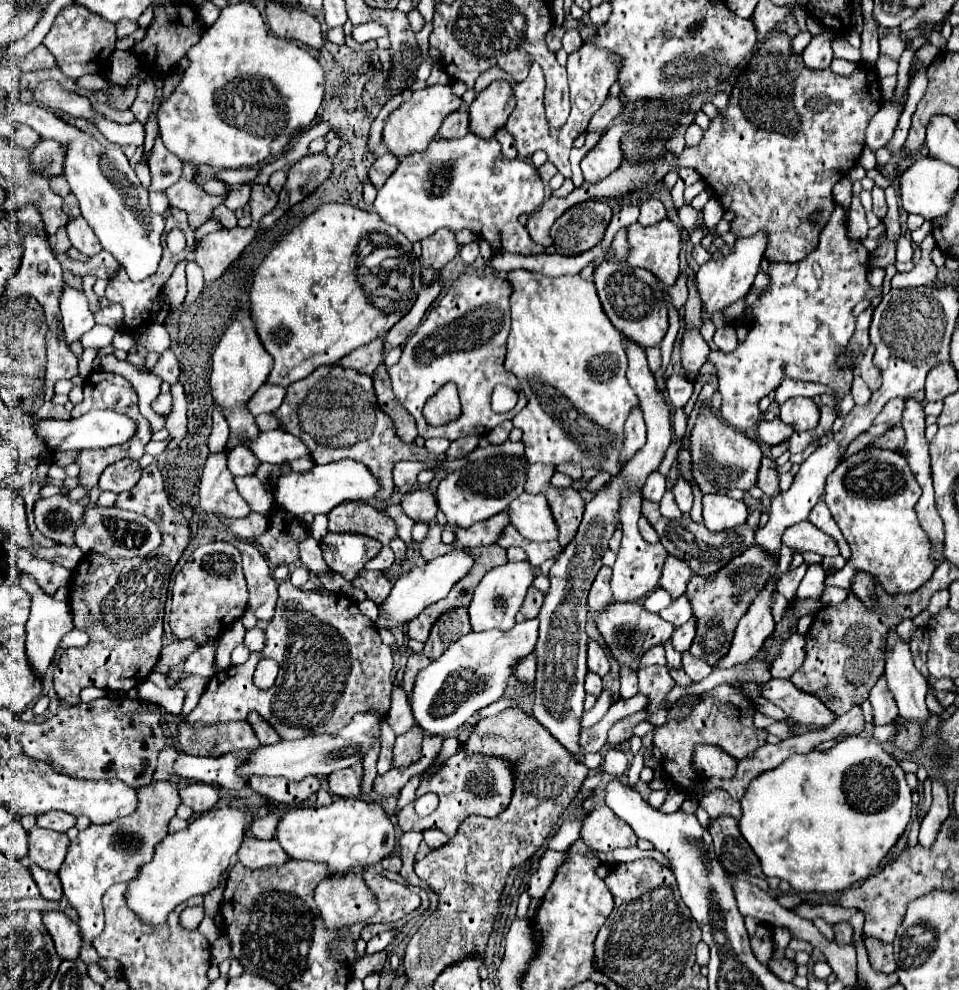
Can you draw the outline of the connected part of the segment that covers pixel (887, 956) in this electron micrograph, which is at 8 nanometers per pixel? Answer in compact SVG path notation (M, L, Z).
M865 937L863 939L867 953L869 953L869 963L875 971L881 973L893 973L895 971L895 957L893 957L893 945L891 943L881 943L877 939Z

